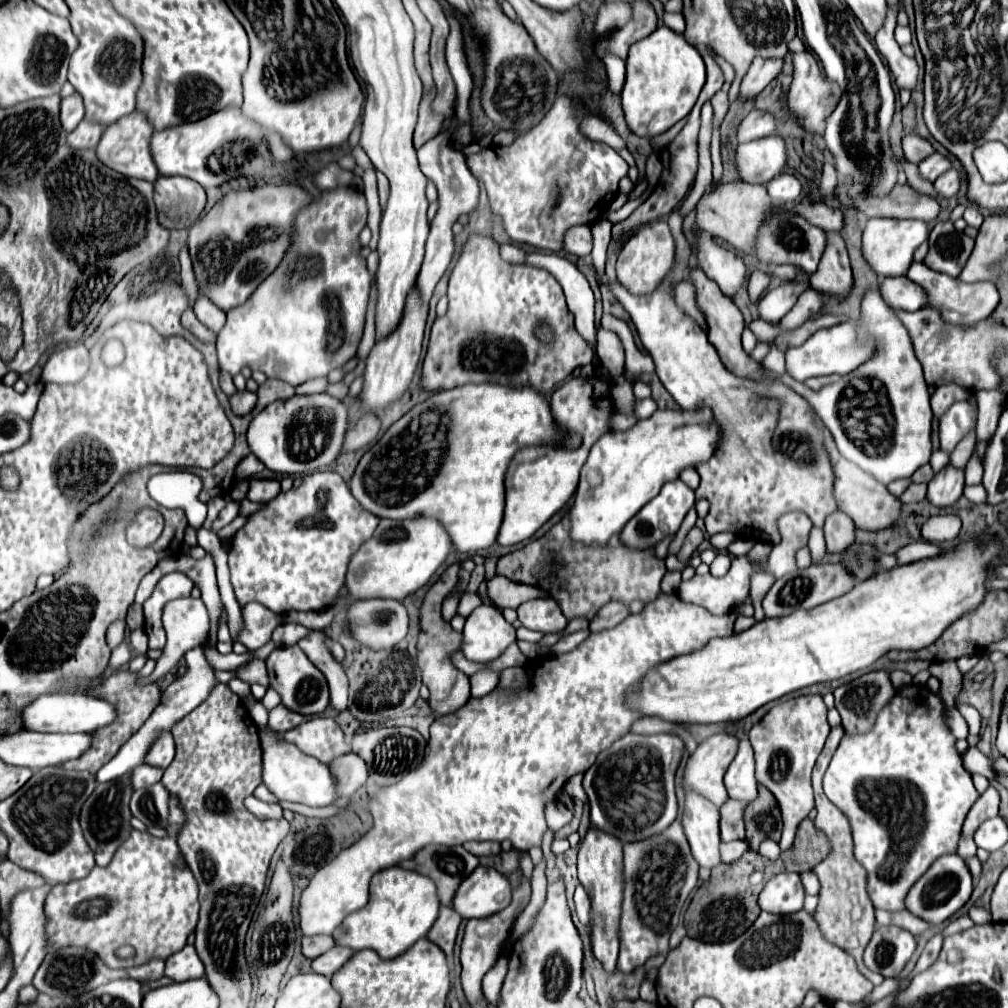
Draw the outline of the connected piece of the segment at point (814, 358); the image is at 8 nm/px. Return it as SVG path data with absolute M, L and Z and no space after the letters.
M849 321L835 325L831 329L819 329L803 345L787 349L785 369L787 375L793 377L795 381L805 381L809 377L831 375L831 373L845 375L847 371L853 371L853 367L861 365L865 359L869 359L869 347L861 347L861 343L857 343L857 321Z

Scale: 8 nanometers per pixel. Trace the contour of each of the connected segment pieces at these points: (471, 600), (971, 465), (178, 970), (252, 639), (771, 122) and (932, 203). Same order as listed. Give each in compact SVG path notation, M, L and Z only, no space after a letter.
M465 593L465 595L461 597L461 601L459 601L457 613L463 615L463 617L467 617L477 605L481 605L481 599L479 599L475 593Z
M977 455L971 457L971 461L967 463L965 467L965 485L979 485L981 483L981 477L983 477L983 465L979 463Z
M185 945L181 951L173 953L165 961L165 977L171 981L189 981L203 977L203 963L197 957L197 951L193 945Z
M247 603L243 609L243 619L245 619L245 629L239 635L239 641L249 649L261 649L271 641L273 629L282 623L284 615L275 614L263 607L261 603Z
M753 109L745 117L741 127L737 129L737 141L747 143L747 141L753 141L753 139L769 137L769 135L775 133L775 129L777 129L777 121L771 113L761 111L761 109Z
M897 185L889 199L877 199L877 203L861 203L865 217L893 217L893 219L925 219L935 221L941 205L935 197L915 191L911 185Z

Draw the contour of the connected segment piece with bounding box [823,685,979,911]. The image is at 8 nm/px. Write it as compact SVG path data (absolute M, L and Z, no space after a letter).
M905 685L901 687L895 697L881 709L881 713L877 715L875 719L875 725L865 731L865 733L855 733L855 735L849 735L845 733L837 751L833 753L833 759L825 771L825 777L823 777L823 791L825 795L847 815L849 823L851 823L851 831L853 831L853 841L855 841L855 859L867 869L869 877L867 877L867 891L869 891L869 897L873 901L873 907L875 909L885 909L885 911L903 911L905 909L905 897L909 893L909 889L913 887L913 883L917 883L917 879L931 867L931 863L935 859L939 859L941 855L945 853L955 853L957 849L957 839L961 837L961 827L963 827L963 821L969 813L969 809L973 807L973 803L979 799L979 793L971 781L971 773L963 767L963 761L961 761L961 755L959 751L955 749L955 737L945 721L945 705L941 701L941 697L937 693L931 693L927 687L921 687L921 685Z

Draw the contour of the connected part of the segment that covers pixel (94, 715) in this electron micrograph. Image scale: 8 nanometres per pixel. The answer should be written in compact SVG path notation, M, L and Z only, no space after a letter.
M41 695L29 707L25 707L25 727L41 733L91 733L111 725L115 717L115 705L87 695Z

